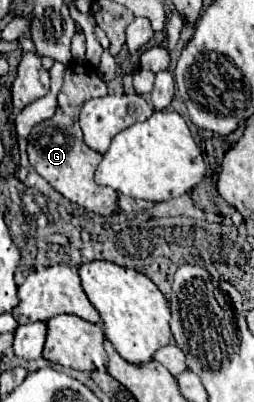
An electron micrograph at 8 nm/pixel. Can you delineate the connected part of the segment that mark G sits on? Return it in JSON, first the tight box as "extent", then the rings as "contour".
{"extent":[28,63,118,215],"contour":[[[74,63],[66,67],[64,73],[64,83],[62,89],[58,93],[58,109],[56,113],[38,123],[36,127],[32,127],[30,135],[28,135],[28,159],[30,165],[58,191],[62,193],[66,199],[70,199],[72,203],[78,203],[80,207],[84,207],[90,213],[96,215],[114,215],[118,213],[118,193],[110,187],[102,187],[94,181],[94,171],[102,159],[100,153],[96,153],[94,149],[90,149],[84,139],[82,139],[82,131],[78,125],[78,113],[82,109],[82,105],[92,99],[92,97],[102,97],[106,95],[106,83],[100,79],[98,69],[88,63]]]}

